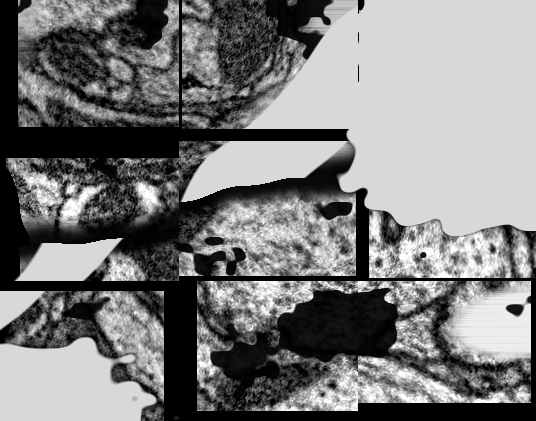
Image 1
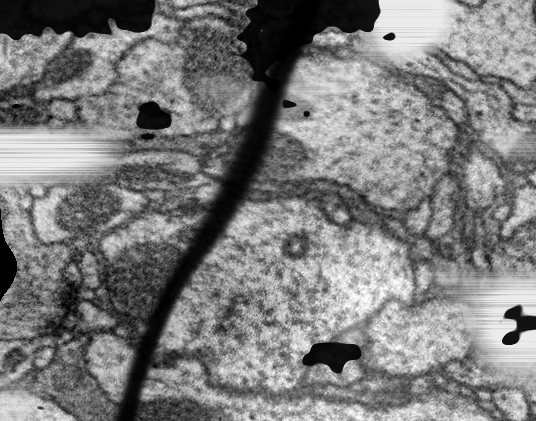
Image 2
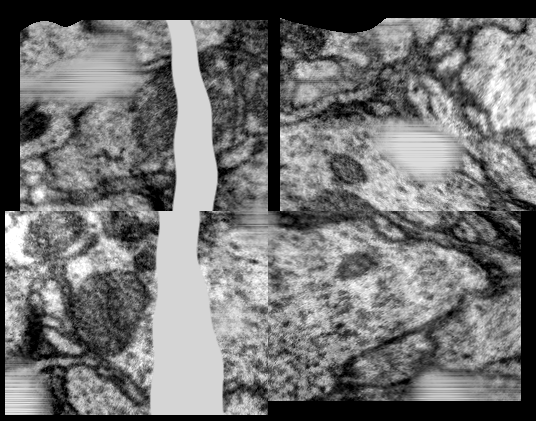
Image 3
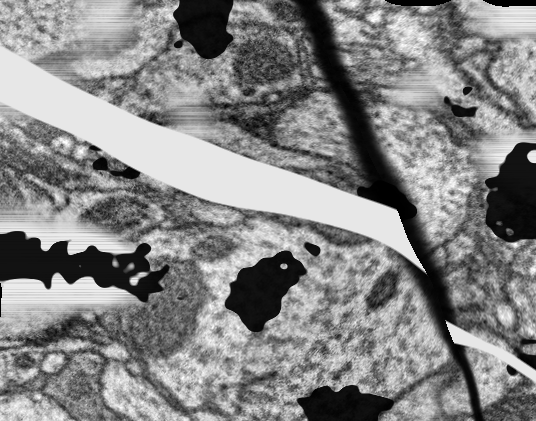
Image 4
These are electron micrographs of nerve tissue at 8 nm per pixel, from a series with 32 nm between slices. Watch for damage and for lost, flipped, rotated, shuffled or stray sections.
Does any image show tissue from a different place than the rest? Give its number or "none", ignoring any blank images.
none

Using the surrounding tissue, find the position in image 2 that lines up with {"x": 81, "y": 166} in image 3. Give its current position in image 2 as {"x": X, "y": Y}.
{"x": 119, "y": 117}

